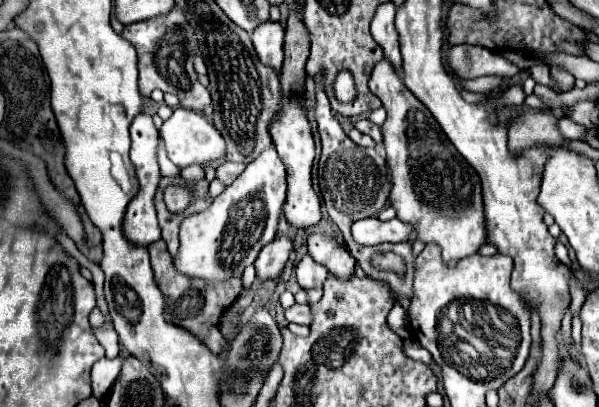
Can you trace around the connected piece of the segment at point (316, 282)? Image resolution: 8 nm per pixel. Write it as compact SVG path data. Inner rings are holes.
M304 256L298 266L296 266L296 276L298 276L298 284L304 288L304 290L310 290L310 288L320 288L324 284L324 278L326 278L328 270L314 262L312 256Z

